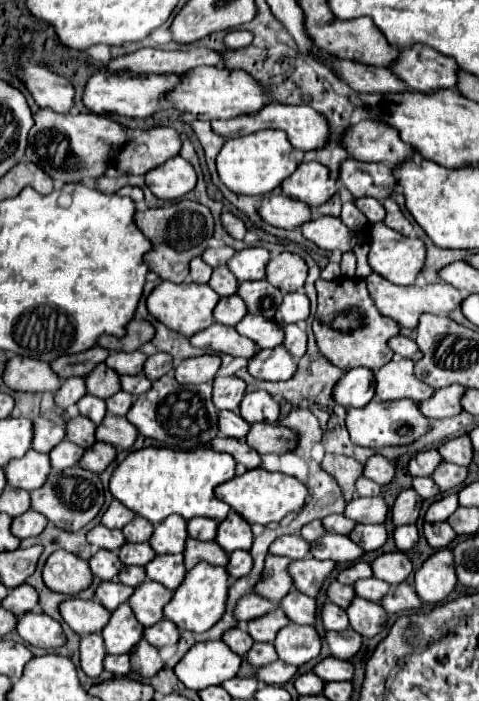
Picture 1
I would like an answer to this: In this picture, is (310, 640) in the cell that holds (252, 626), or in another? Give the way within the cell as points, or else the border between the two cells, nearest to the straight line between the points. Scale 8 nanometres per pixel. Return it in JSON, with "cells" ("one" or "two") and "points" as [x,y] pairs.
{"cells":"two","points":[[273,644],[275,642],[275,639],[277,638],[277,633],[279,633],[279,631],[283,629],[283,627],[289,626],[290,622]]}

